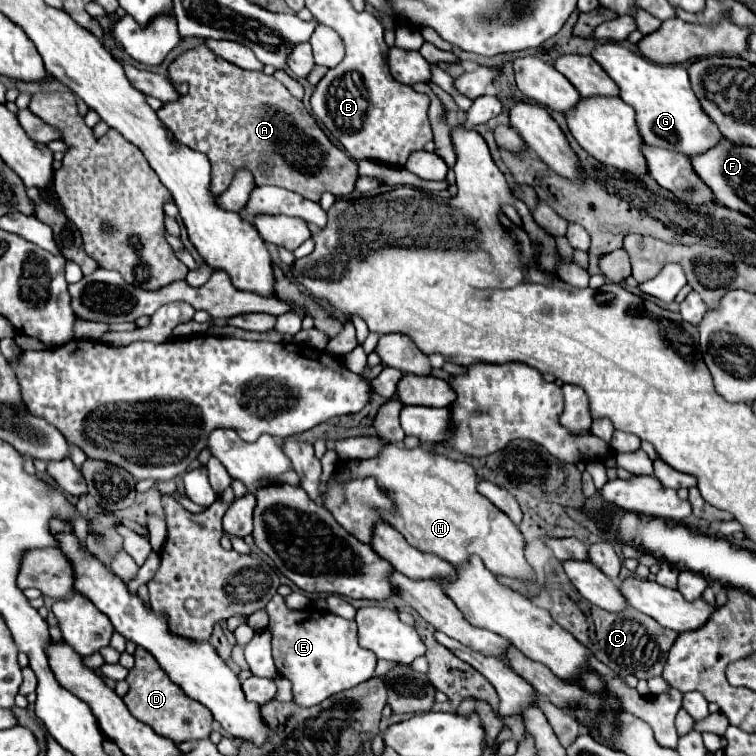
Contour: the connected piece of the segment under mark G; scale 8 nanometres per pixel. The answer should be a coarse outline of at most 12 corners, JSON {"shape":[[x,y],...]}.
{"shape":[[612,41],[592,57],[646,145],[694,157],[722,141],[682,65]]}

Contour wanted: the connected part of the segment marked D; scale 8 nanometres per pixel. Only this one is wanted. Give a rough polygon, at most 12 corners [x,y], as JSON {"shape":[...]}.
{"shape":[[146,649],[124,703],[158,735],[210,737],[210,709],[186,697]]}

